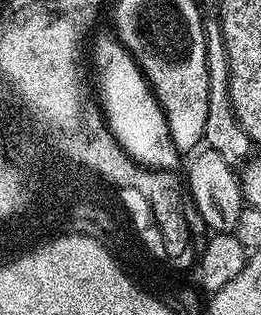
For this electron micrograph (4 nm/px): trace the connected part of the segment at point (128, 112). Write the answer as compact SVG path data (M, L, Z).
M106 29L96 32L92 39L92 59L98 73L100 99L108 127L122 147L121 152L129 159L149 169L173 172L182 157L172 143L166 116L134 57L123 47L117 34Z

